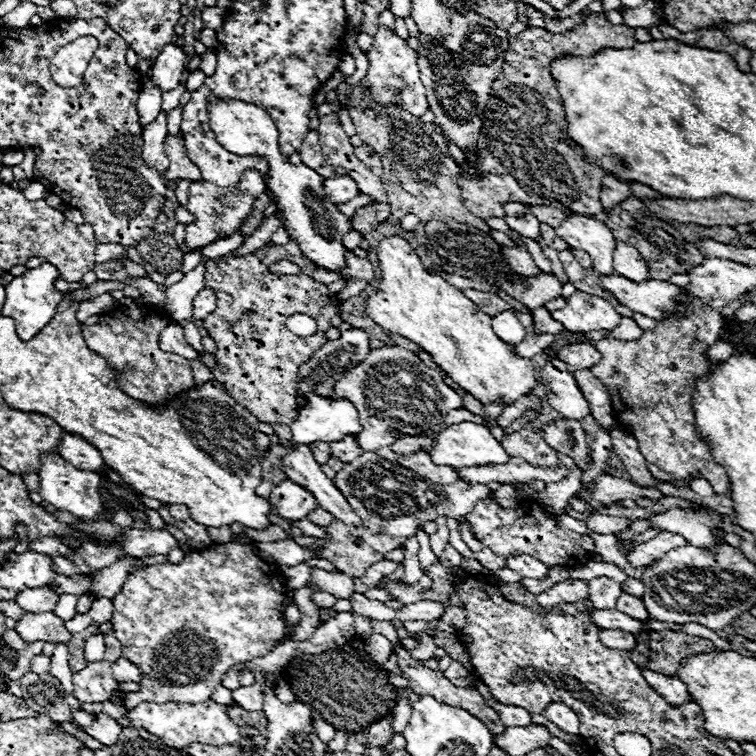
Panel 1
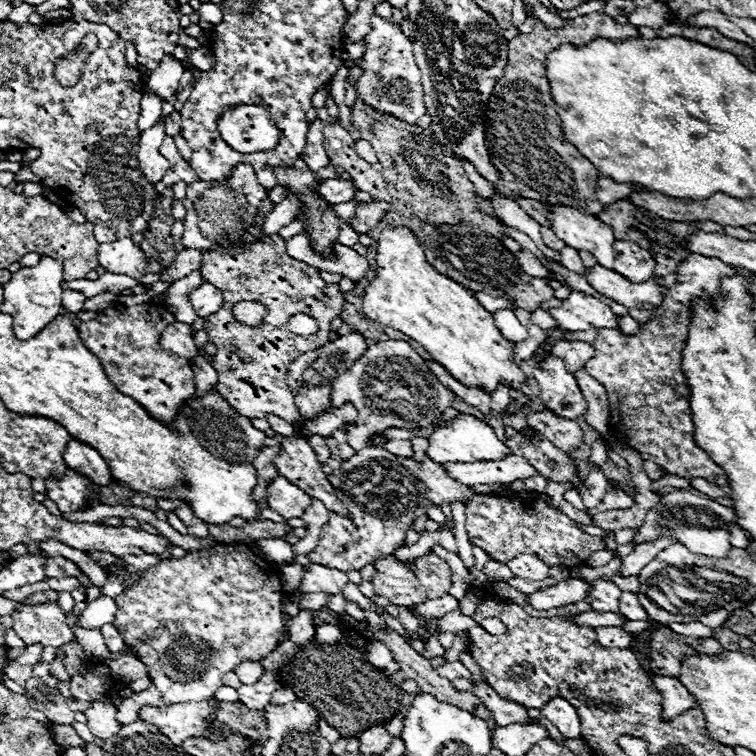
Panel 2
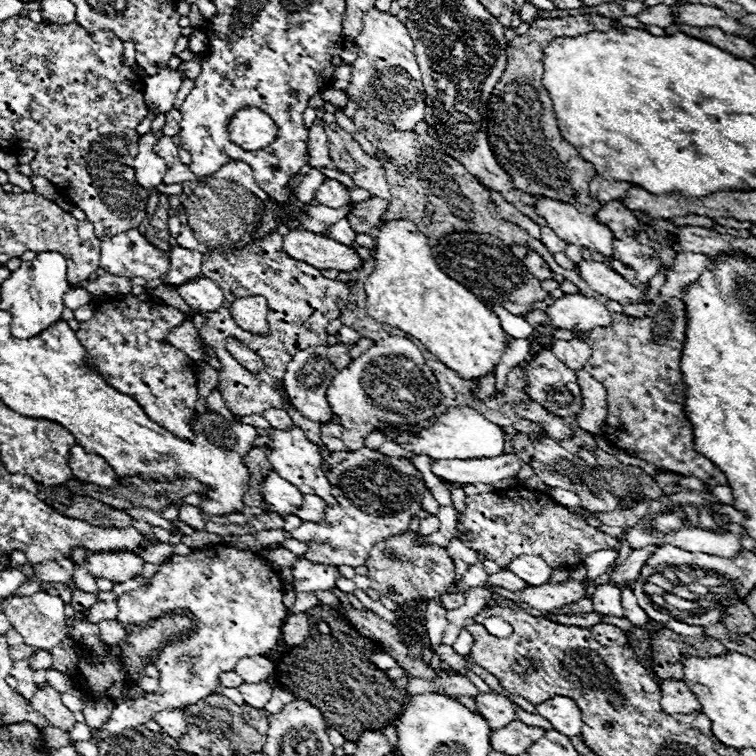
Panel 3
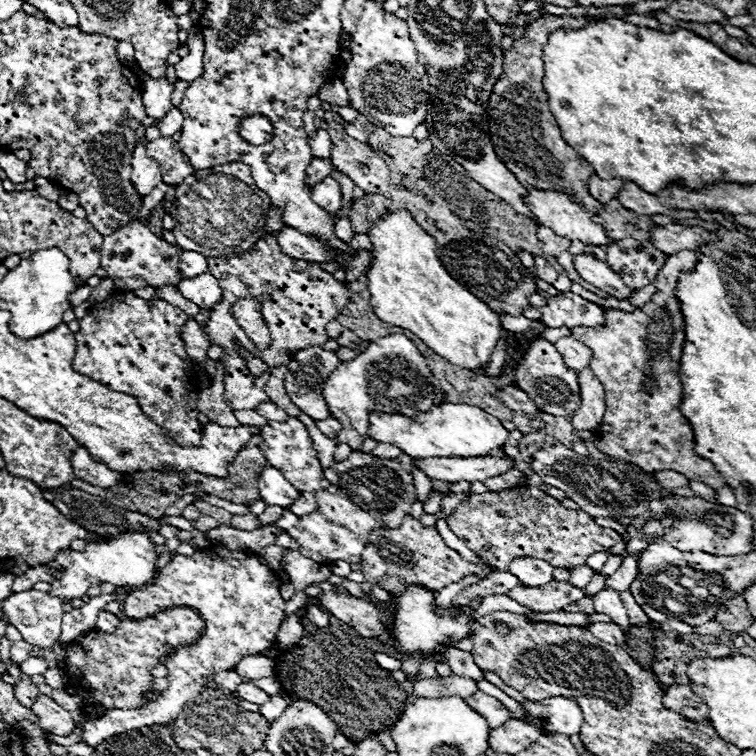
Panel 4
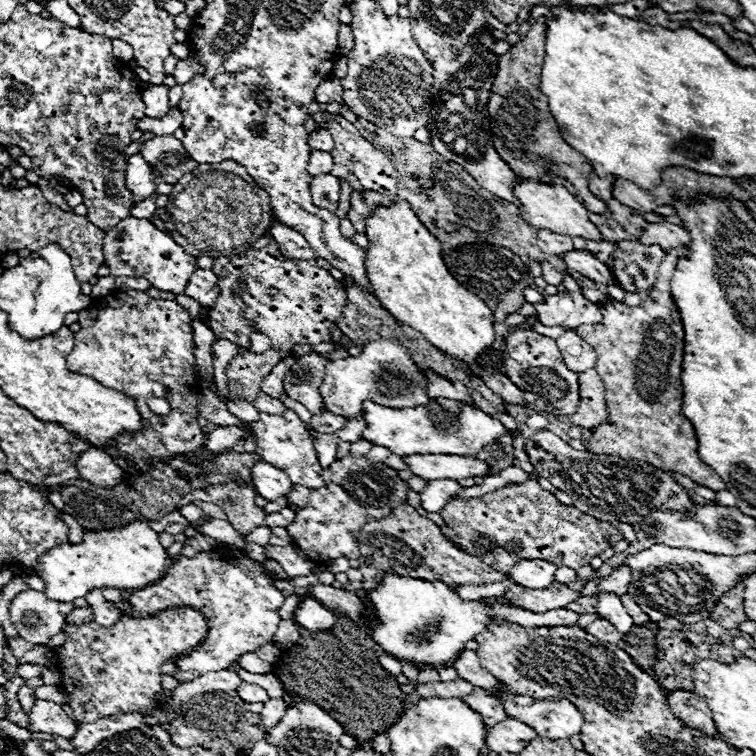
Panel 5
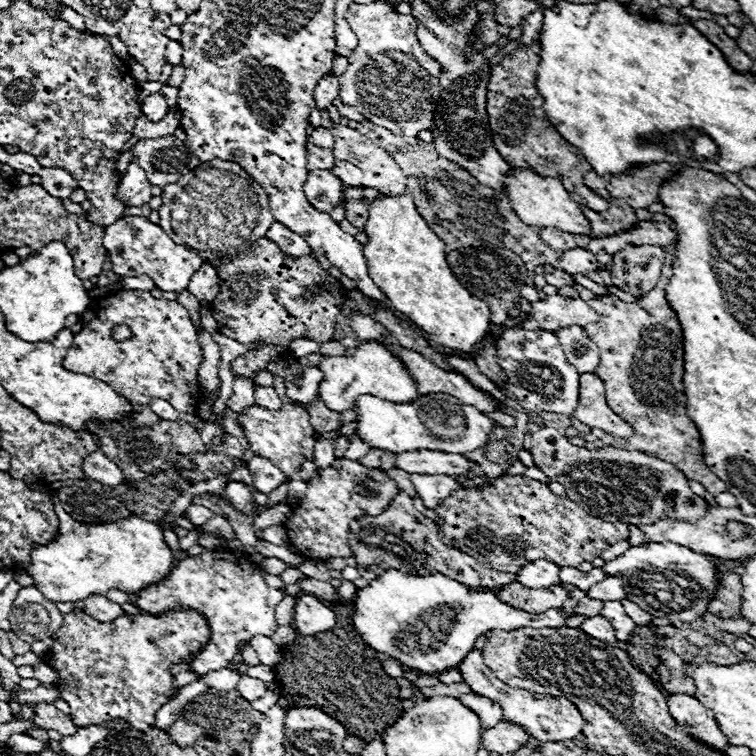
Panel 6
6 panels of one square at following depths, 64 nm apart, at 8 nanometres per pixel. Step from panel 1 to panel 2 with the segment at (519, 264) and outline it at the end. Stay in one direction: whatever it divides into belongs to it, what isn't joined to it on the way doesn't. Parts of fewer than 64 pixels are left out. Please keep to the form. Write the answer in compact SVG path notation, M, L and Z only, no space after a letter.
M520 250L516 256L516 262L520 264L520 268L524 272L528 272L528 276L540 276L540 278L548 278L548 270L542 266L542 262L528 250Z

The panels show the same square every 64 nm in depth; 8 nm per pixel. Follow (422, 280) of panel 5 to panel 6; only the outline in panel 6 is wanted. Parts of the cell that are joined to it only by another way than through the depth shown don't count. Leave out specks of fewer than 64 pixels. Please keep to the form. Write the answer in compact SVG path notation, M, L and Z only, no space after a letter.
M380 196L372 206L370 206L370 214L368 214L368 222L364 226L364 234L368 236L368 244L364 246L364 256L368 260L368 276L372 276L372 282L378 284L378 288L384 292L384 296L388 298L388 306L394 308L396 312L402 312L404 316L408 316L418 328L422 328L430 338L434 338L434 342L438 342L440 346L444 348L452 348L454 352L458 354L472 354L476 344L480 344L482 340L486 340L490 336L490 310L488 310L488 304L482 302L480 298L476 298L474 294L470 294L452 274L452 270L448 268L448 262L446 262L446 254L444 254L444 242L428 228L428 224L424 222L424 218L416 212L416 206L414 206L414 200L412 196Z

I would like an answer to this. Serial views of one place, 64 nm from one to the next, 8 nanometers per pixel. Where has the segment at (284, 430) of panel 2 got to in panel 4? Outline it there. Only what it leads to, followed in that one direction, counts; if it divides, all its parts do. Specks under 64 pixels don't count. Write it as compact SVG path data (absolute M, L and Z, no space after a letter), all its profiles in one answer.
M274 402L260 404L260 406L258 406L258 414L264 416L266 420L276 420L276 422L284 422L284 420L288 420L288 414L286 414L280 406L276 406Z

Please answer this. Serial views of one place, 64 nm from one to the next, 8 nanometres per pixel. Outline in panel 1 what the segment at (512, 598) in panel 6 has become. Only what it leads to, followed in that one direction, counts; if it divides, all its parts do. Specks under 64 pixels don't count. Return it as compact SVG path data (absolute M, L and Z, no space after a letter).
M566 578L558 584L554 584L552 588L544 590L542 594L538 594L538 604L544 608L552 608L558 604L566 604L566 602L584 602L588 600L588 584L584 580L574 580L574 578Z

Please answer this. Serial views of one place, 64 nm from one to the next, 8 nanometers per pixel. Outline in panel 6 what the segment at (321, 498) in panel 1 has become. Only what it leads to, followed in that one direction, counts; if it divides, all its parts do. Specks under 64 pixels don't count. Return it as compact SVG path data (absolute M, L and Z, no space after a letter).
M252 406L250 410L238 416L238 422L242 424L254 454L272 460L272 464L276 464L288 476L288 480L310 482L312 478L318 478L320 468L314 464L316 432L310 424L310 416L306 410L302 410L300 406L282 406L278 412L274 412L260 406Z

